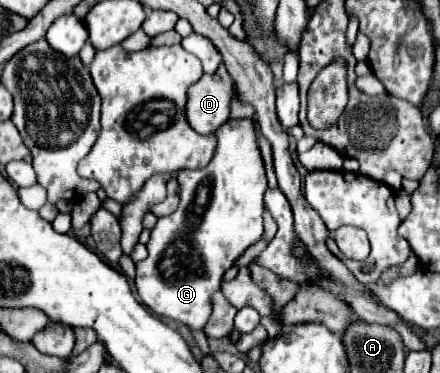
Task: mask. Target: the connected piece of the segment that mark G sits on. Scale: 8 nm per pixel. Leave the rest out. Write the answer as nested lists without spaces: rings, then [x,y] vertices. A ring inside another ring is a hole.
[[[228,119],[216,131],[216,151],[212,161],[204,169],[180,171],[176,175],[180,183],[180,205],[168,215],[160,217],[152,229],[148,241],[148,257],[136,263],[136,291],[142,303],[156,315],[166,319],[176,319],[190,327],[202,329],[210,317],[210,297],[220,289],[224,273],[238,261],[238,257],[264,235],[262,213],[264,213],[264,191],[266,191],[266,173],[256,143],[256,123],[254,119]]]

